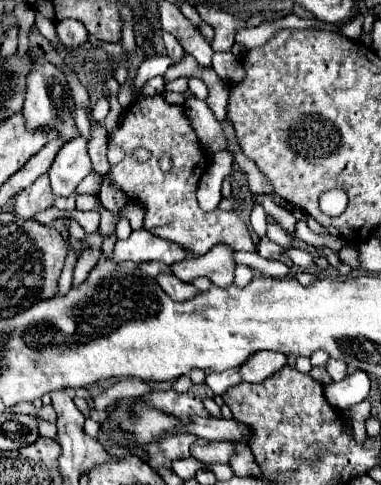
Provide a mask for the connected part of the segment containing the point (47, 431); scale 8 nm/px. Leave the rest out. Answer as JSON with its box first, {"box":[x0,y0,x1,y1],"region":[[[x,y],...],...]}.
{"box":[36,416,58,438],"region":[[[36,416],[36,420],[38,420],[38,432],[40,432],[40,436],[56,438],[56,434],[58,434],[58,430],[56,430],[56,424],[52,424],[52,422],[48,422],[48,420],[40,418],[40,416]]]}

